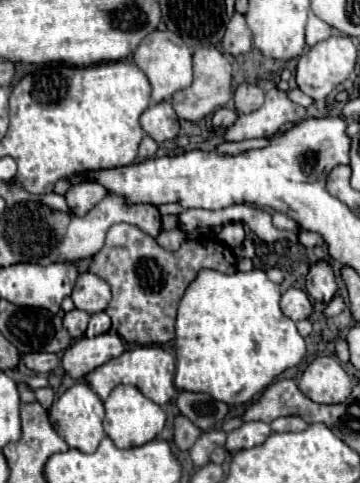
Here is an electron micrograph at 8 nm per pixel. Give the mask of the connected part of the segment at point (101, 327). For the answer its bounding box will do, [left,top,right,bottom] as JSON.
[87,313,111,337]

